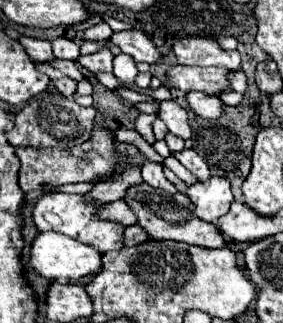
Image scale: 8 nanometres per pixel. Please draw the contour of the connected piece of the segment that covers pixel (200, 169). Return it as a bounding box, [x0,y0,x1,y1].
[174,149,210,181]

